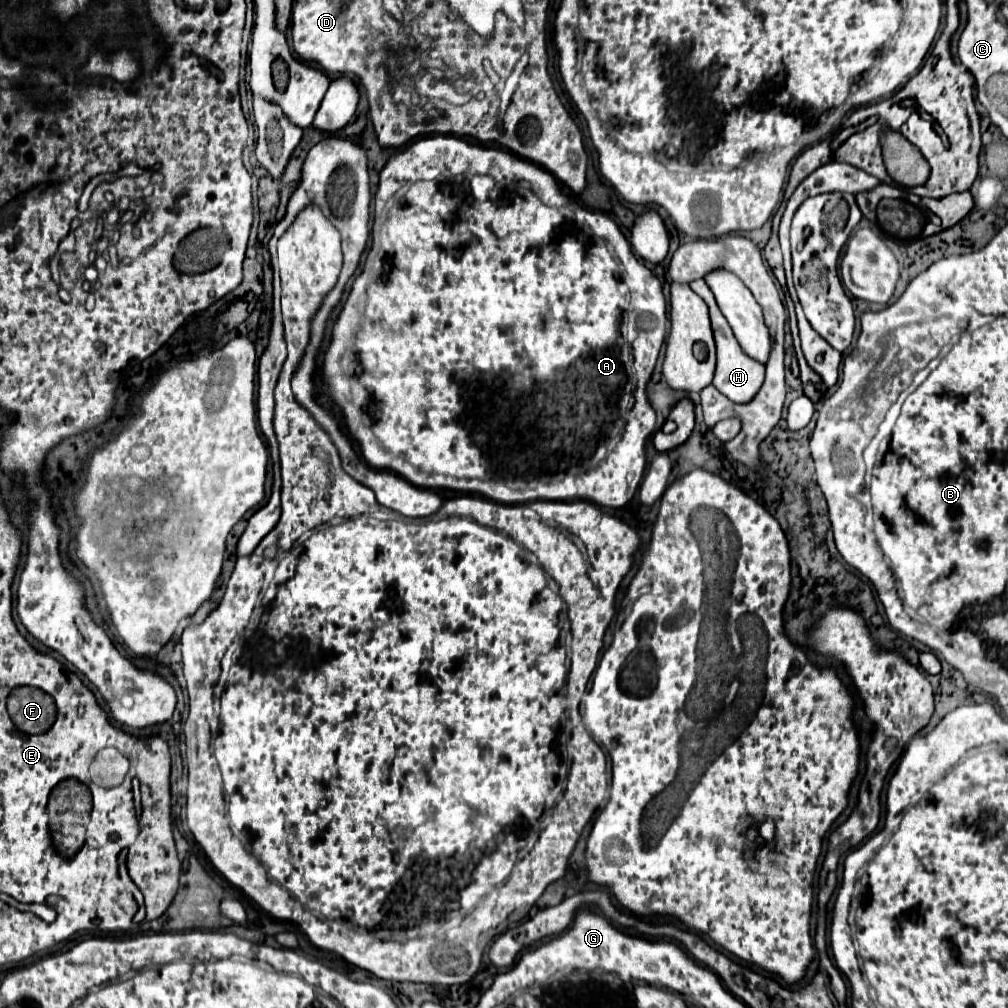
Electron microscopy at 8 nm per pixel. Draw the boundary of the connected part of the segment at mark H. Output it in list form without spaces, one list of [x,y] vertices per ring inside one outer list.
[[[700,279],[700,281],[692,281],[690,287],[694,289],[694,293],[698,293],[698,295],[706,301],[706,305],[708,305],[708,309],[710,309],[710,321],[712,321],[712,329],[714,329],[716,355],[718,355],[716,375],[714,375],[712,385],[714,385],[722,395],[726,395],[730,401],[744,405],[744,403],[752,401],[752,397],[756,397],[756,393],[760,391],[760,387],[762,387],[762,383],[764,383],[764,365],[760,365],[758,361],[746,357],[746,353],[740,349],[740,345],[738,345],[738,341],[736,341],[736,337],[734,337],[734,333],[732,333],[726,317],[720,313],[718,305],[716,305],[716,299],[714,299],[714,293],[708,289],[706,281],[702,281],[702,279]]]

